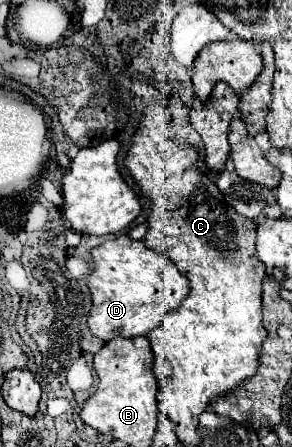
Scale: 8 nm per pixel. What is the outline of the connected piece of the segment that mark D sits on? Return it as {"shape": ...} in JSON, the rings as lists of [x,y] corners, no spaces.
{"shape":[[[127,233],[105,241],[91,251],[95,271],[87,285],[93,295],[93,311],[89,329],[103,341],[111,341],[119,331],[123,337],[147,335],[163,323],[163,317],[175,311],[189,293],[189,281],[179,273],[173,261],[155,249],[147,249],[143,241],[131,239]]]}

